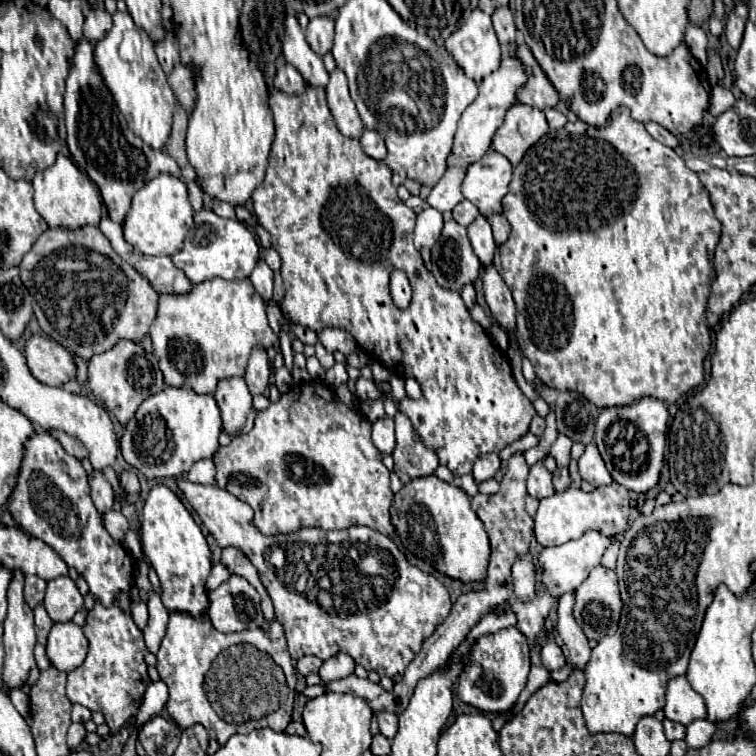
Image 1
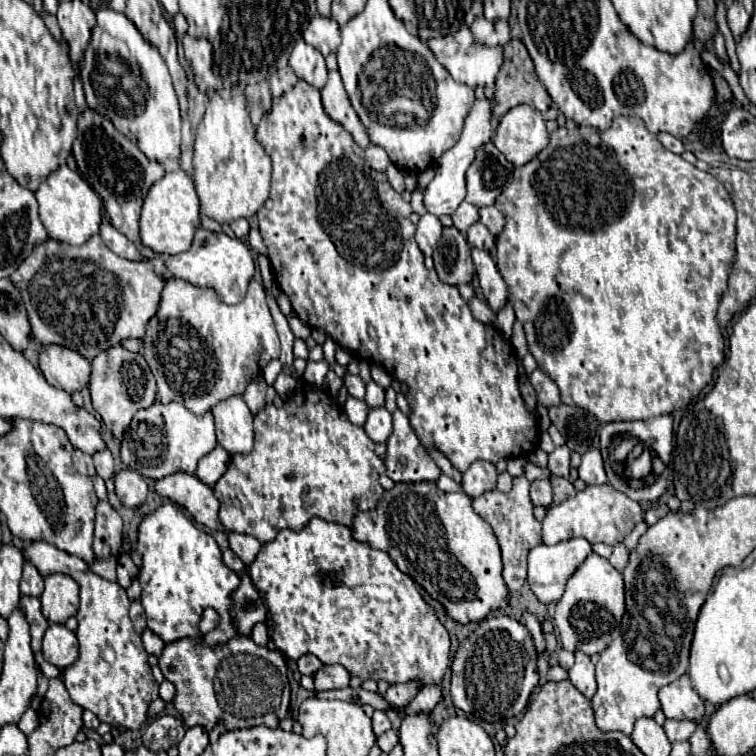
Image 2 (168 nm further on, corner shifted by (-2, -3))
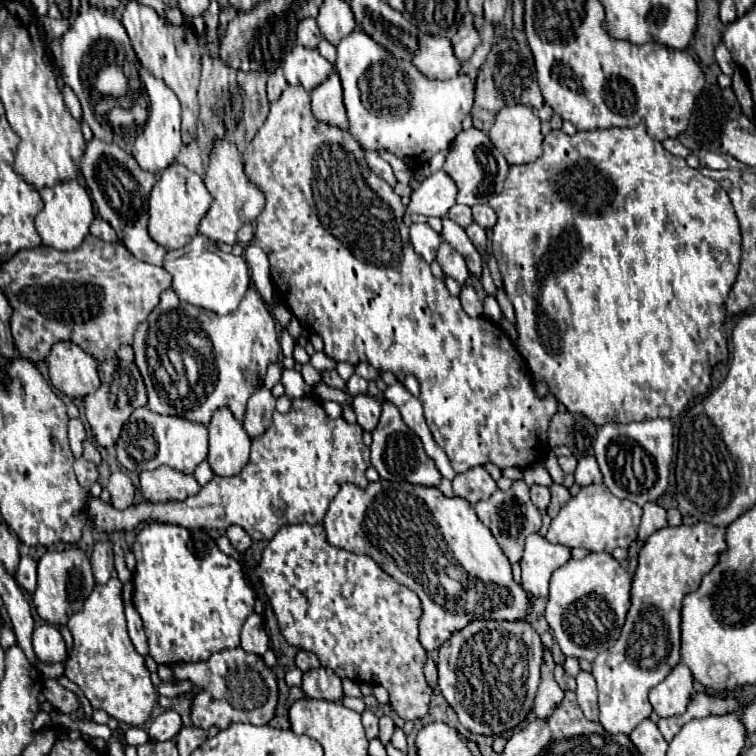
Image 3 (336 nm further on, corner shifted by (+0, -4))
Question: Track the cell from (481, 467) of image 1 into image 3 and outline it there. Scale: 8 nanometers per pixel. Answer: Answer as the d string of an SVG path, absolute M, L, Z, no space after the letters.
M471 467L469 471L455 475L453 479L453 493L457 497L467 499L471 505L491 497L495 491L497 491L497 483L483 467Z

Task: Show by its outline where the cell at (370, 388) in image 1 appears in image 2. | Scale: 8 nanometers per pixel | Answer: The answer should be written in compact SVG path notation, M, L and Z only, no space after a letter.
M347 374L343 382L345 382L345 386L347 386L347 390L349 390L351 396L355 396L359 400L365 400L365 382L361 380L361 376Z

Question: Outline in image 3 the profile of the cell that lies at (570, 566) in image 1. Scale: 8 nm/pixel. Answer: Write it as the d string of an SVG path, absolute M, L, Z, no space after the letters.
M539 533L529 535L521 557L521 585L535 597L547 597L551 573L569 561L569 549L553 545Z

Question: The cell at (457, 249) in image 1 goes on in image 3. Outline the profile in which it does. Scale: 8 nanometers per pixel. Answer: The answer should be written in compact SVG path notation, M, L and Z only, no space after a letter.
M445 241L441 243L441 247L437 251L437 261L439 261L443 273L449 275L449 277L453 277L459 285L463 285L465 279L469 277L469 269L465 265L465 259L449 243L445 243Z

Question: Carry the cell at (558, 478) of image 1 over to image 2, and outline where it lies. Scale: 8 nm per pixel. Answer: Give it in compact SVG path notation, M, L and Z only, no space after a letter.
M551 474L549 482L551 482L551 486L553 486L553 502L555 502L555 504L557 504L557 502L563 502L565 498L569 498L569 496L573 496L573 494L577 492L567 478L561 478L561 476Z

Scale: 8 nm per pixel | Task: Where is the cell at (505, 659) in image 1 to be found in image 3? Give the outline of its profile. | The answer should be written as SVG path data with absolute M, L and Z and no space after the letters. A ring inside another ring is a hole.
M471 621L463 631L457 631L451 639L447 639L439 647L439 691L447 699L447 703L459 715L459 721L465 729L473 735L501 735L503 731L515 729L519 723L525 721L527 713L533 709L533 701L537 695L537 687L541 683L541 663L543 663L543 645L539 633L527 621ZM521 677L521 693L499 693L505 685L515 685Z

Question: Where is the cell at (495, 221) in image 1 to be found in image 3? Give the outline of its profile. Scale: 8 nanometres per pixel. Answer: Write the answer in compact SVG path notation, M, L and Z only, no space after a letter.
M473 205L473 221L479 223L483 229L491 229L497 221L495 211L489 205Z

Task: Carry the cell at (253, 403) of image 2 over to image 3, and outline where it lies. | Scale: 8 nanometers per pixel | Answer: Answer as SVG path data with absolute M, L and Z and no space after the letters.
M261 387L247 403L247 413L243 427L251 439L261 437L269 425L273 423L273 411L275 411L275 399L267 387Z

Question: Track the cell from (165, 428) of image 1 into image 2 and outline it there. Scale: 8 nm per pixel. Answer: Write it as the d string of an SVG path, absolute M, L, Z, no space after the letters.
M155 402L151 408L139 410L133 416L121 442L121 460L125 466L133 468L141 476L159 480L175 472L193 474L197 462L207 456L215 446L217 440L211 412L197 416L181 402Z

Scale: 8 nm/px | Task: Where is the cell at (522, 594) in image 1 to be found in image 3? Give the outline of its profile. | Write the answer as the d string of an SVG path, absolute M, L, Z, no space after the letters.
M545 653L545 665L543 665L543 681L539 687L539 693L535 697L533 713L539 719L549 719L555 707L563 701L563 689L553 679L553 657L551 653Z

